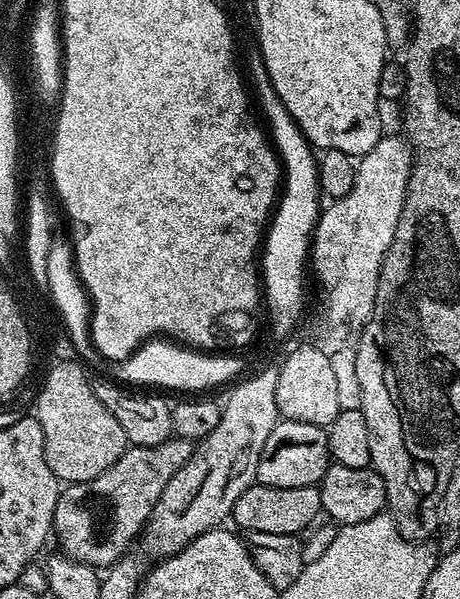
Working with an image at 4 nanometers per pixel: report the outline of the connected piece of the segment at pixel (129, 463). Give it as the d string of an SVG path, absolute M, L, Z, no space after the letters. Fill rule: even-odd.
M174 435L159 445L131 445L111 470L114 491L119 496L119 514L108 533L95 529L95 513L85 505L83 499L87 490L93 487L92 482L68 484L59 494L57 511L55 512L54 536L59 536L59 545L66 556L92 567L110 567L124 556L127 544L144 532L147 520L151 518L157 499L161 499L161 491L169 484L169 479L177 475L177 471L195 454L196 446L184 437Z

